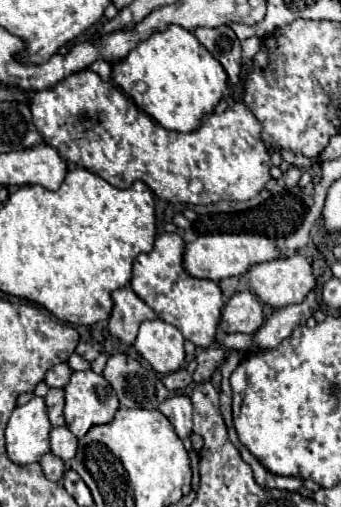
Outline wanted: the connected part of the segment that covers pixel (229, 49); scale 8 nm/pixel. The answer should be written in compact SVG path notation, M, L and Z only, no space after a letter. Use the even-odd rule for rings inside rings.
M228 25L206 29L200 27L194 31L196 39L222 63L222 67L228 73L230 83L238 83L240 75L240 57L242 57L242 45L234 31Z

